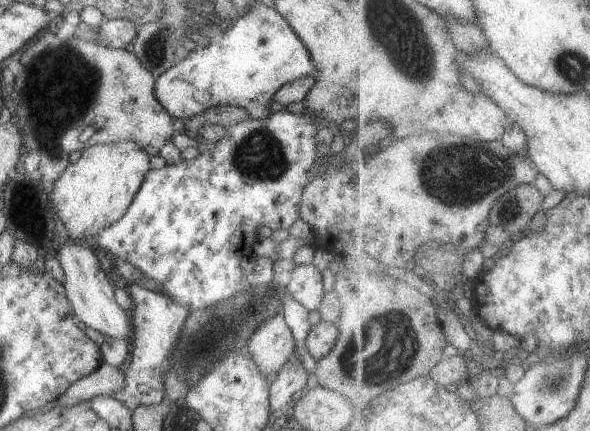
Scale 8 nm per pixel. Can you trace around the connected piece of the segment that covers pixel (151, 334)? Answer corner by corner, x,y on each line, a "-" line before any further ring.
135,282
126,286
133,301
131,323
133,325
130,337
132,361
126,367
124,389
112,395
129,409
136,406
159,404
166,395
163,377
170,367
169,355
173,345
182,331
191,312
189,305
178,303
169,298
164,292
148,290

